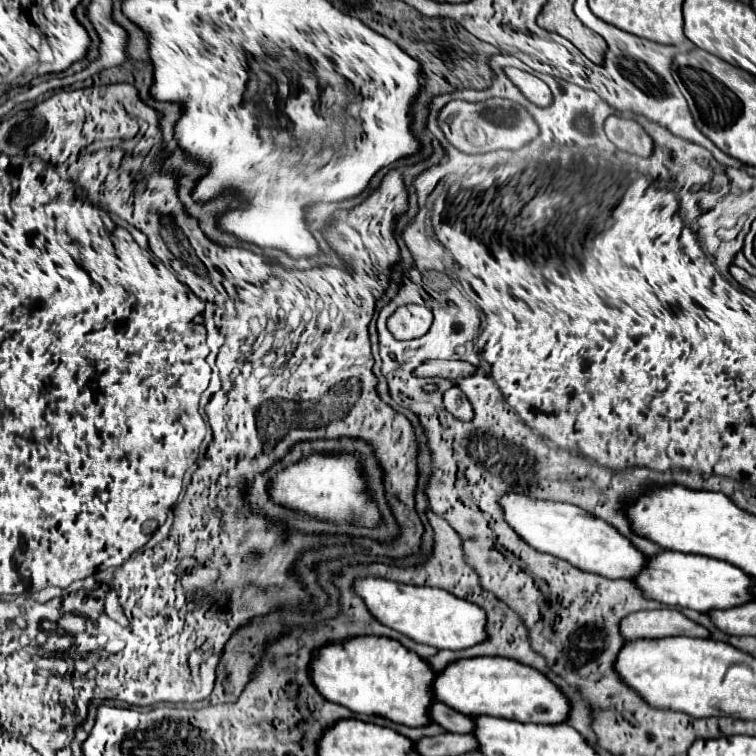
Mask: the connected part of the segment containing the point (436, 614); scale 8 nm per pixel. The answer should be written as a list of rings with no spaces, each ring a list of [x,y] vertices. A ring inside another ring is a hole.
[[[365,576],[353,580],[353,592],[365,602],[367,610],[373,614],[375,620],[379,620],[383,626],[391,630],[405,634],[407,638],[419,644],[429,644],[433,648],[461,650],[475,646],[483,640],[483,622],[485,622],[483,610],[439,588],[407,586],[391,582],[381,576]]]

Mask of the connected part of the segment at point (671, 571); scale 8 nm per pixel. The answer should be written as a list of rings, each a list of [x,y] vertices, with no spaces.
[[[667,550],[649,556],[641,572],[633,578],[633,584],[643,594],[645,600],[655,600],[665,606],[679,606],[679,608],[693,608],[697,612],[707,612],[711,608],[733,608],[751,602],[753,598],[749,596],[749,588],[755,586],[755,580],[745,576],[739,568],[727,562]]]

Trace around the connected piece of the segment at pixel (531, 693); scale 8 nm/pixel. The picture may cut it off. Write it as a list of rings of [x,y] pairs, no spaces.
[[[463,658],[447,664],[433,680],[433,700],[443,702],[467,716],[495,716],[517,722],[535,724],[559,724],[565,722],[569,712],[569,700],[561,690],[551,684],[539,670],[523,666],[511,658]]]

